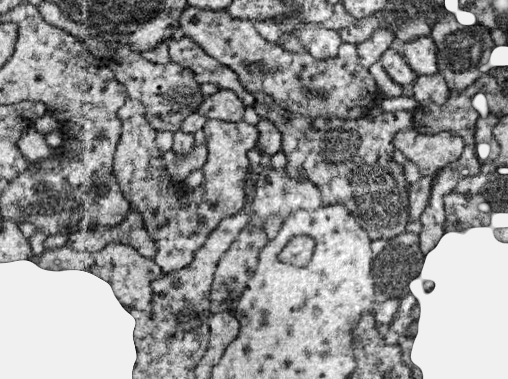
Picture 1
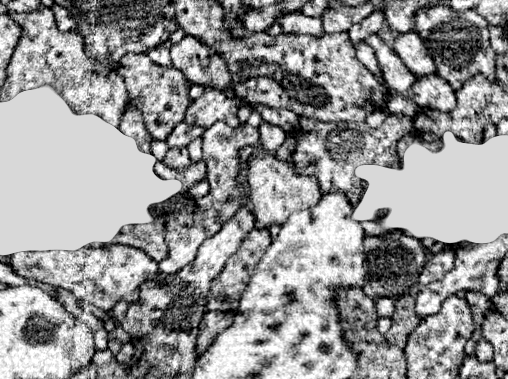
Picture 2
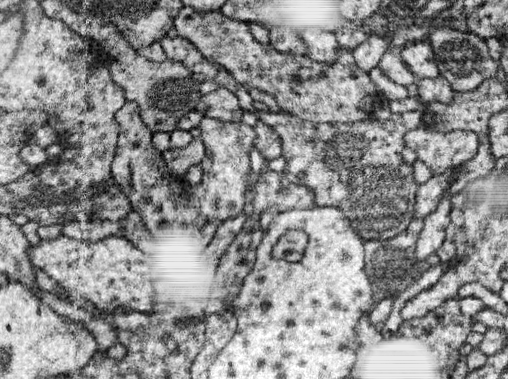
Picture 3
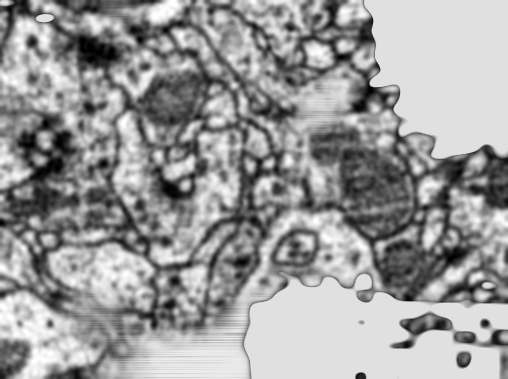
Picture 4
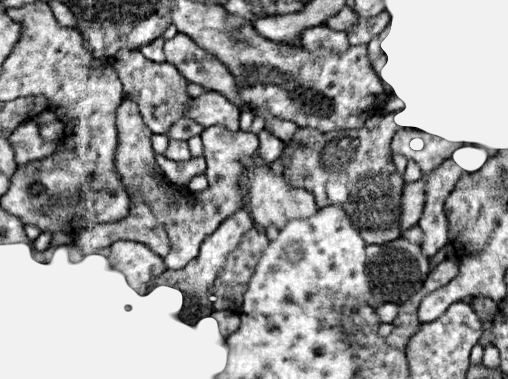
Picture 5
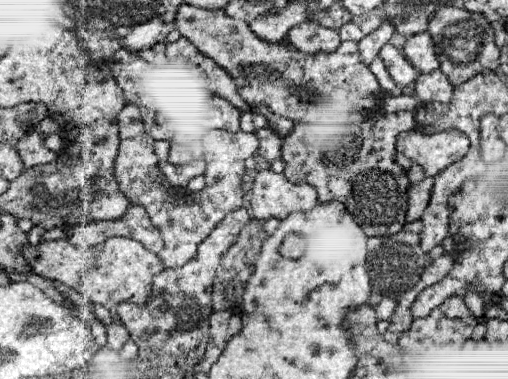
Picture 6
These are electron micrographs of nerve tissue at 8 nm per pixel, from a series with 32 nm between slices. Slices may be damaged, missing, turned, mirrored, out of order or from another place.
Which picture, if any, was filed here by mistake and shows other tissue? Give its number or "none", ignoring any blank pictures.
none

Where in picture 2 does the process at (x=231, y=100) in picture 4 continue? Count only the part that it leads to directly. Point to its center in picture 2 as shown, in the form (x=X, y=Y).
(x=212, y=106)

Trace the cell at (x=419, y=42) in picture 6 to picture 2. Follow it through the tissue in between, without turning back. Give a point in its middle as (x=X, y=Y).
(x=410, y=48)

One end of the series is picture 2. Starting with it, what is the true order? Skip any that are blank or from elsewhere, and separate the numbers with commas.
2, 5, 6, 1, 3, 4

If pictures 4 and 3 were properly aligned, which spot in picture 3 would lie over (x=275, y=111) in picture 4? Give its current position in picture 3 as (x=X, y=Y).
(x=285, y=113)

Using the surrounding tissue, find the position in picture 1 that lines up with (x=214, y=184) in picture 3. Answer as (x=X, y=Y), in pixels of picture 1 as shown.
(x=213, y=185)

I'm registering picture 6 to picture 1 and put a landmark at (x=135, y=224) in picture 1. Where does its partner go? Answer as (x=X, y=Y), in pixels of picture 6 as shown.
(x=138, y=220)

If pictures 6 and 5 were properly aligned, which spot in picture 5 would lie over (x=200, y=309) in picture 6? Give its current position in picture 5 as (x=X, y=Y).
(x=199, y=309)

